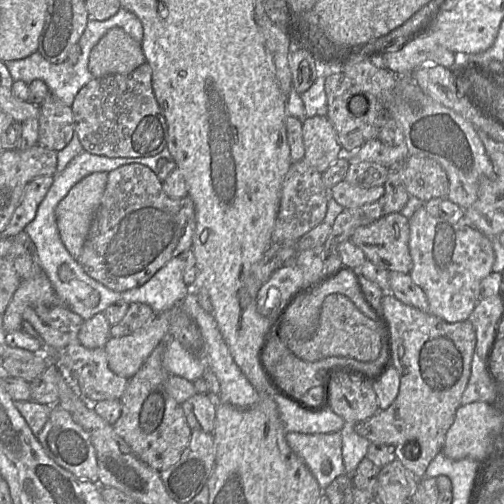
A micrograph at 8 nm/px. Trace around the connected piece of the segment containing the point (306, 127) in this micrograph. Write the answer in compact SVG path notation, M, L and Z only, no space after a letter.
M327 116L306 117L303 121L304 160L322 174L343 155L337 132Z

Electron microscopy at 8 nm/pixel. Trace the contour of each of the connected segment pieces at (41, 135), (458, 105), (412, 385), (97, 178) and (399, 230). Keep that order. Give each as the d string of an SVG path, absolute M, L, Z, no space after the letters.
M51 93L39 106L38 145L62 150L75 135L72 109Z
M435 65L418 68L411 75L426 95L458 112L475 126L488 156L498 150L503 150L503 143L494 141L480 128L482 114L458 94L452 70Z
M391 293L384 295L381 306L393 367L400 376L399 393L387 409L355 423L354 430L371 443L393 445L396 459L417 479L422 479L431 461L442 451L446 434L461 406L471 375L476 334L469 321L447 322L401 302Z
M92 173L75 184L56 208L60 238L74 259L79 258L92 220L100 205L107 173Z
M401 212L388 214L357 228L350 239L375 265L388 272L410 273L409 219Z

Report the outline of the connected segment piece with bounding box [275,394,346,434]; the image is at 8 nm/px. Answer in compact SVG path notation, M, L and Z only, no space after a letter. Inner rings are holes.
M280 394L275 395L279 418L287 432L308 434L340 432L346 421L328 406L311 412Z

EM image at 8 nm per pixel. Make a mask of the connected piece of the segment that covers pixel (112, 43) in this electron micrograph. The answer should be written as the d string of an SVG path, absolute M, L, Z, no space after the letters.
M114 27L91 50L88 69L94 79L129 73L146 62L141 44Z

